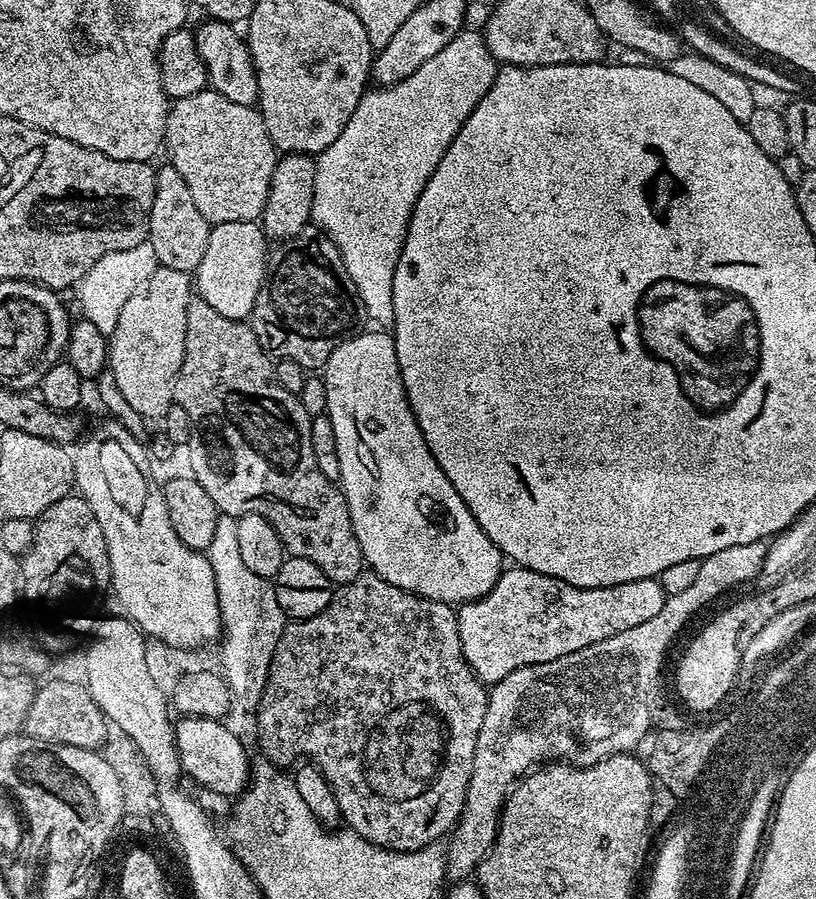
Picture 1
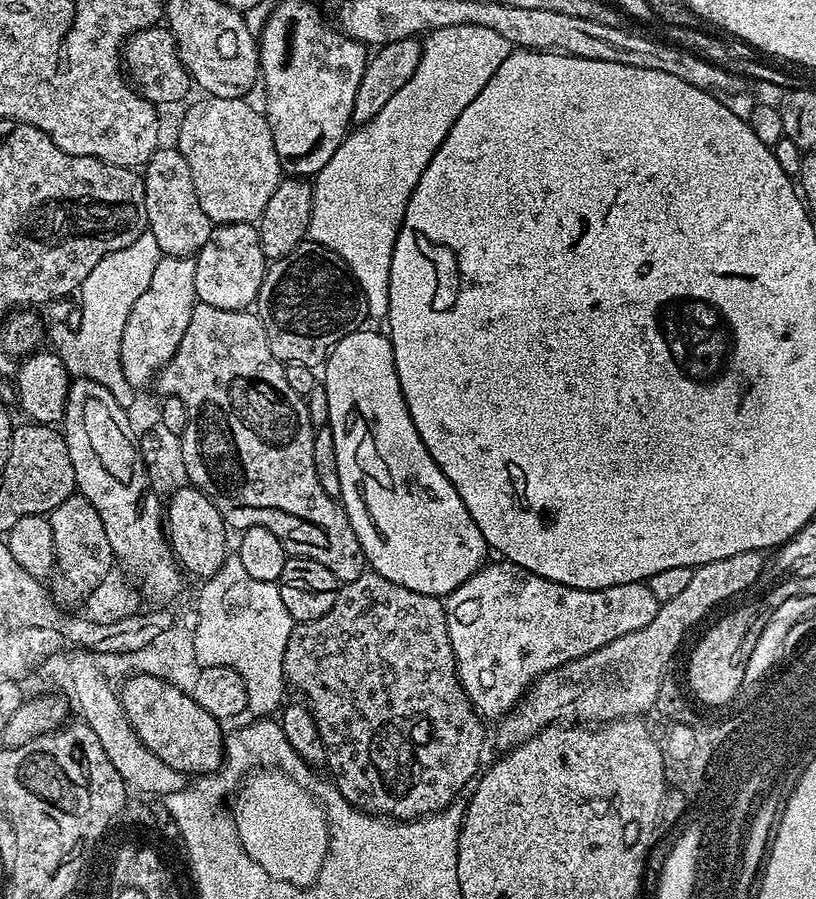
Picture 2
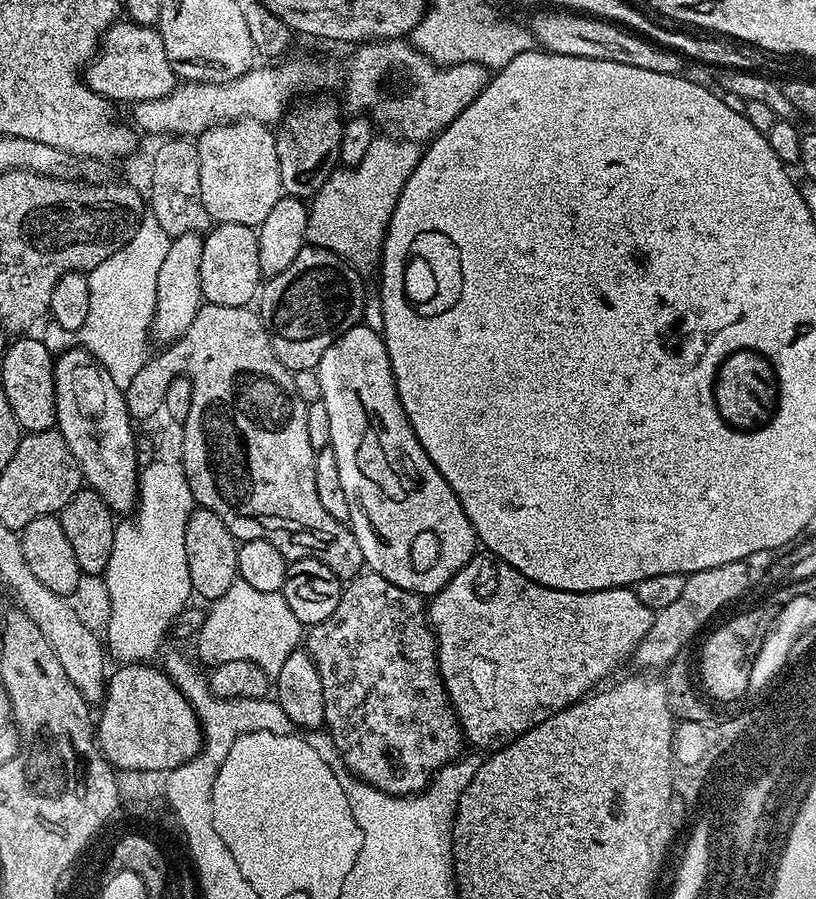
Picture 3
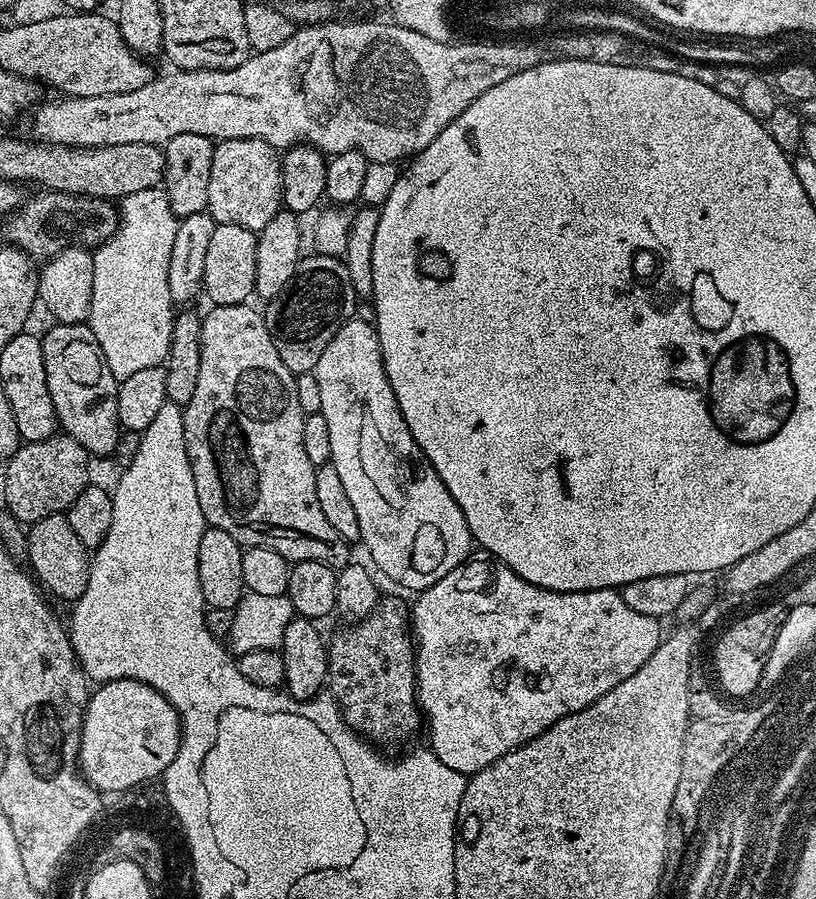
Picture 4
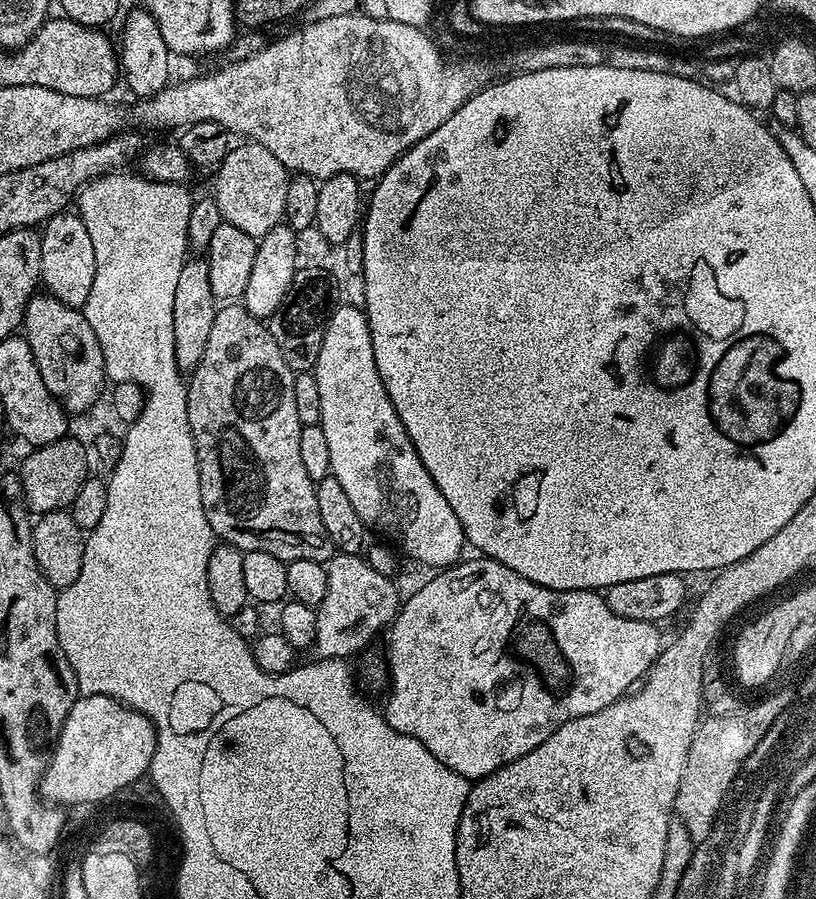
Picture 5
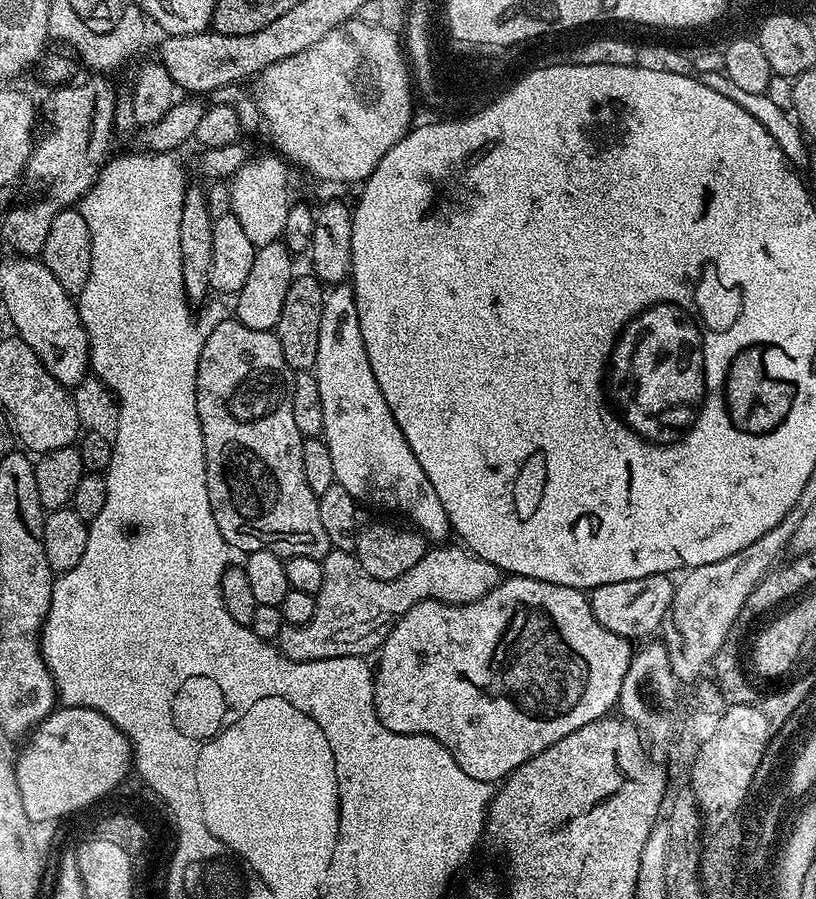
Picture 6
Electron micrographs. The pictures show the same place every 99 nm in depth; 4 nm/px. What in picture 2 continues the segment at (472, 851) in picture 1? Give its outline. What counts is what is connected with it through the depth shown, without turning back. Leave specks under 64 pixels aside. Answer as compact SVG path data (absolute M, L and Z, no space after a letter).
M747 552L746 554L734 554L734 558L722 558L718 562L710 562L695 569L690 578L690 586L686 586L670 602L660 605L658 614L654 614L653 620L642 626L642 630L634 630L634 634L622 634L622 638L614 638L614 642L608 642L598 650L578 658L574 662L566 662L562 666L542 674L529 685L524 696L521 697L518 707L500 717L496 728L496 744L500 750L516 748L522 742L526 742L534 734L550 724L561 722L579 722L585 724L598 724L607 716L624 715L625 712L641 712L657 707L660 696L660 683L664 680L664 671L668 663L676 656L684 635L707 614L711 608L719 606L723 600L744 592L748 587L755 585L763 574L766 556L764 552Z

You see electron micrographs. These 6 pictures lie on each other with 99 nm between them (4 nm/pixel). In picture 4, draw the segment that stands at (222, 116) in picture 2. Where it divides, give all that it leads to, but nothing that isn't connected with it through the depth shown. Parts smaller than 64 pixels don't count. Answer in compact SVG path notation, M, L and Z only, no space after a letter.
M254 138L219 141L210 162L208 199L208 213L216 219L216 223L246 226L246 230L258 234L281 208L280 156L277 149Z

